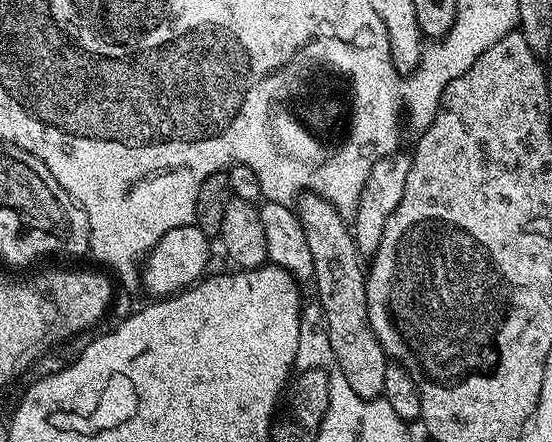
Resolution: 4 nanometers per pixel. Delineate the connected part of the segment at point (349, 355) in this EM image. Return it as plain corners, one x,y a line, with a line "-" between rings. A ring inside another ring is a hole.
302,192
295,202
298,219
306,232
307,246
314,261
312,280
317,283
316,300
325,315
329,342
336,368
347,379
351,391
364,401
382,396
386,382
387,360
383,347
377,342
375,331
369,326
367,315
366,270
363,258
353,238
350,222
327,199
317,193

